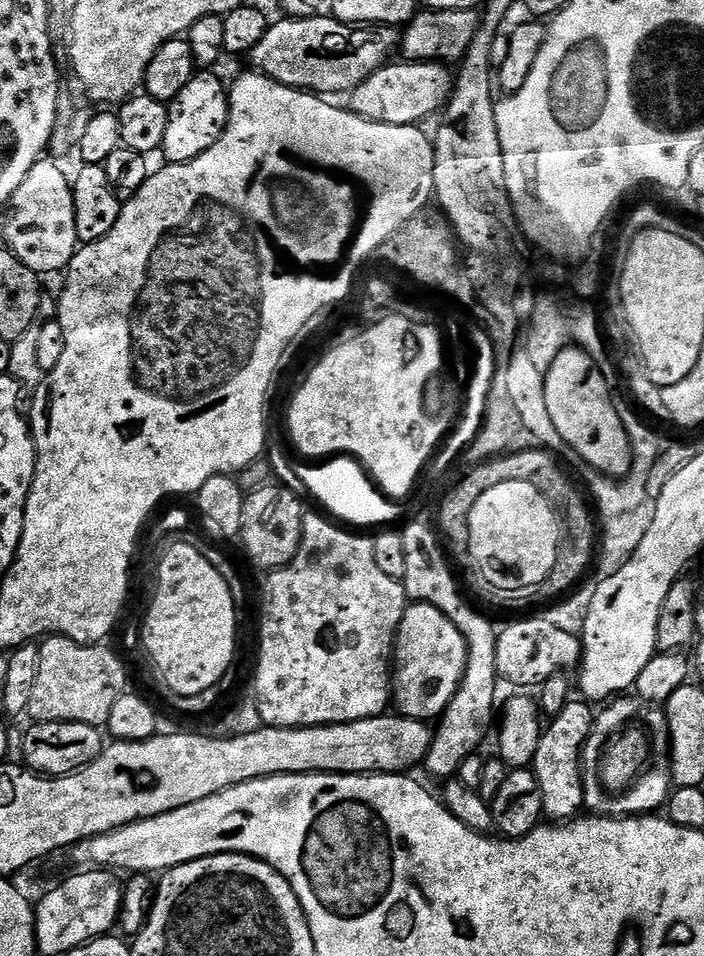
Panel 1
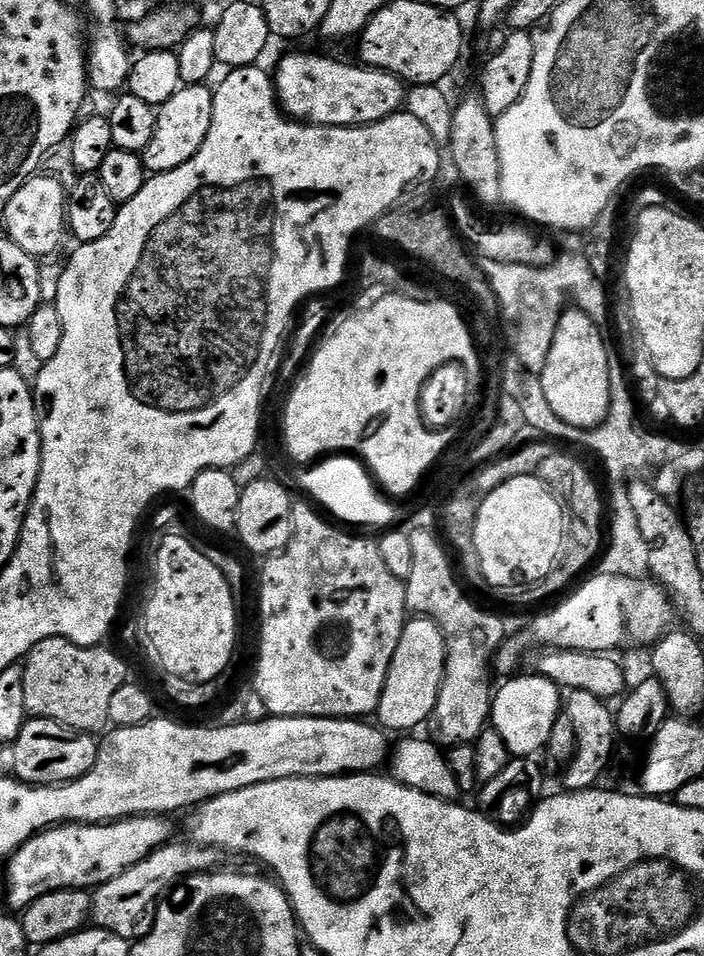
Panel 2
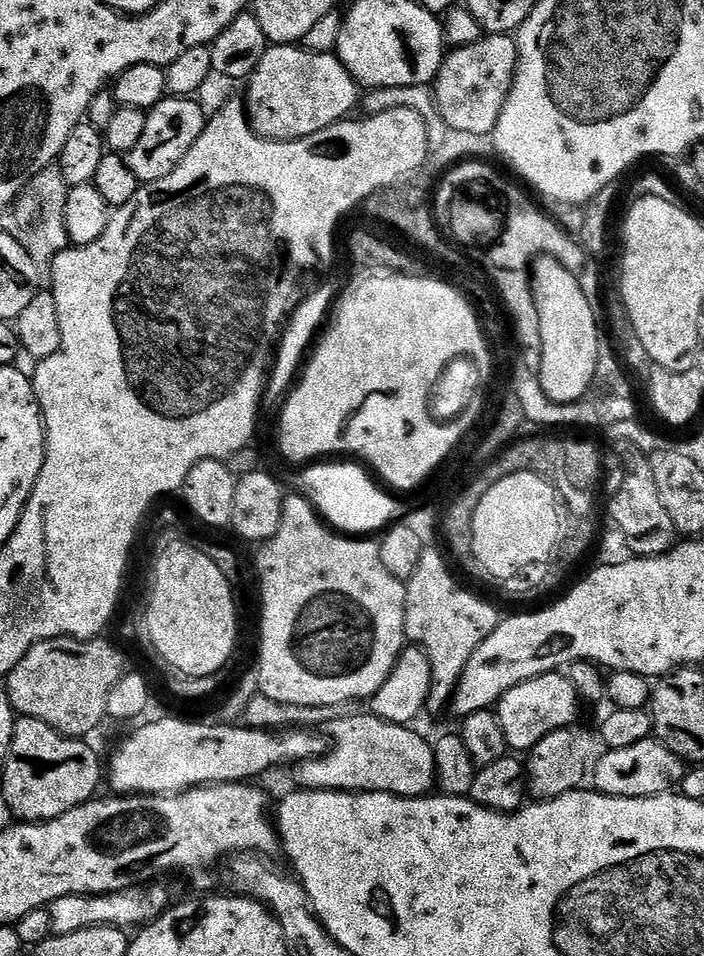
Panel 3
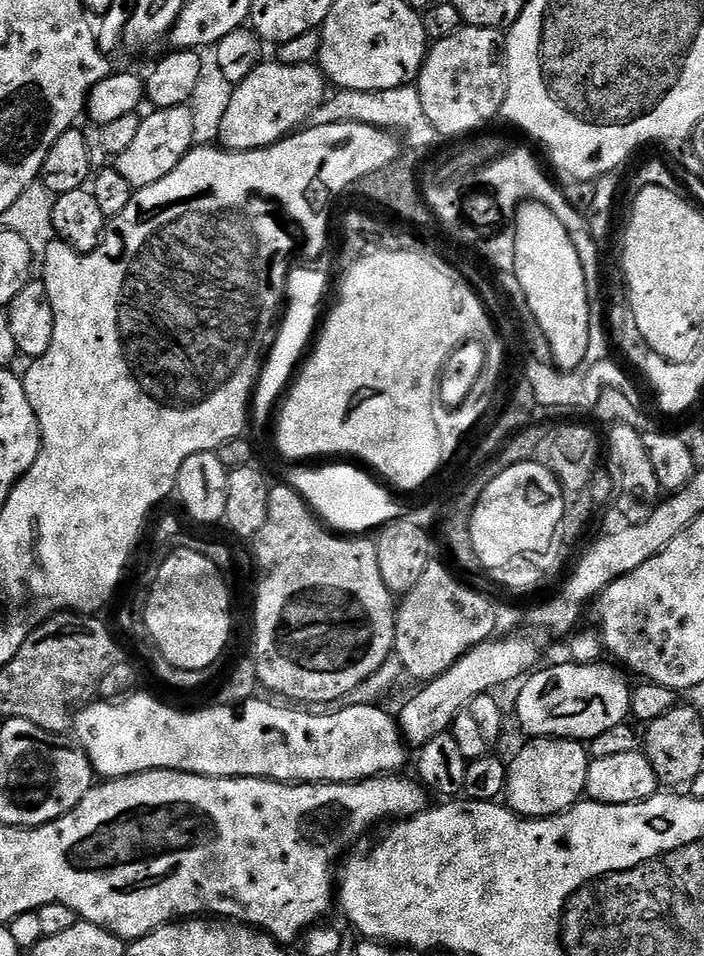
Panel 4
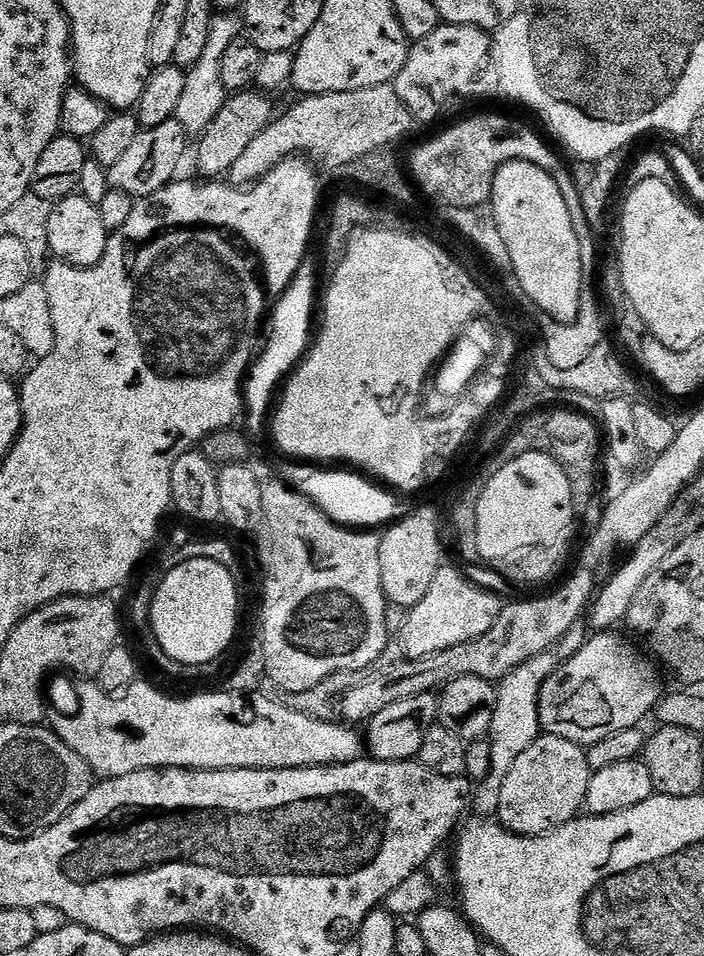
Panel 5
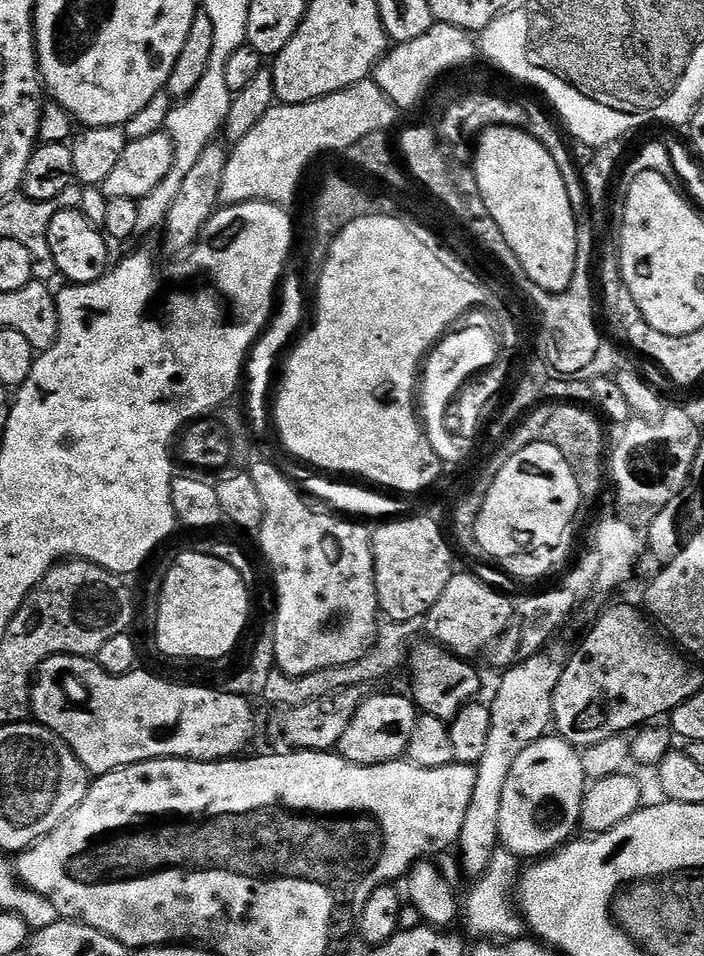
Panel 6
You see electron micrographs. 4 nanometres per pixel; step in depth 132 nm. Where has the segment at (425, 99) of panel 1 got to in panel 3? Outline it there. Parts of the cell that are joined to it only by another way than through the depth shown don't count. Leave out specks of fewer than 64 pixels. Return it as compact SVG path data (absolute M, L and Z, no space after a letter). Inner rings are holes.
M274 44L262 54L262 62L246 81L246 111L253 130L264 140L301 140L318 134L332 124L351 117L362 100L362 89L348 73L346 66L330 52L309 52L295 44Z

